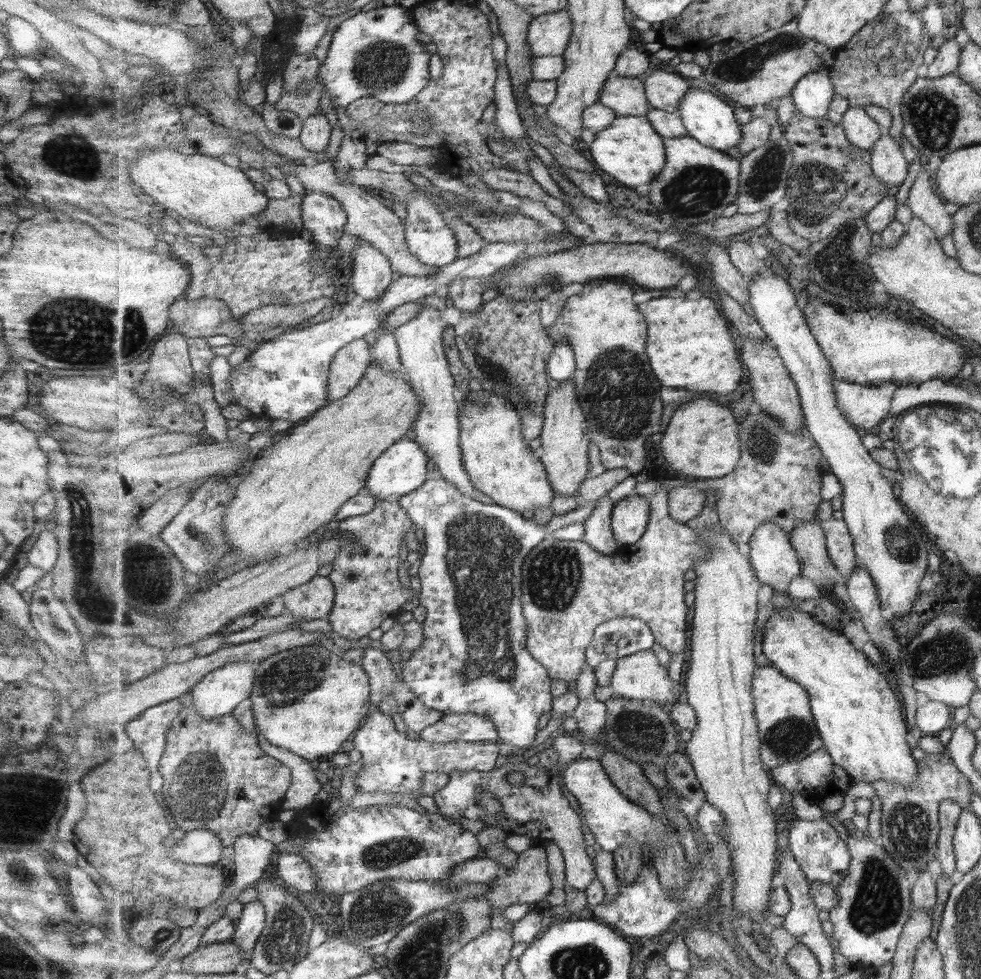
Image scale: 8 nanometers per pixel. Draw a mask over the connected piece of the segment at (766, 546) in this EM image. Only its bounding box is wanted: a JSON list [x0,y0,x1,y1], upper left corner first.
[750,522,802,594]

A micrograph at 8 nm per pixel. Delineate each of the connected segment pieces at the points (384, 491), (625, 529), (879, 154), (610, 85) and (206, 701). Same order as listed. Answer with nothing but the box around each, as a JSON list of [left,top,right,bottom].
[[365,437,434,501],[612,494,651,547],[869,130,909,188],[599,74,651,117],[192,662,257,720]]

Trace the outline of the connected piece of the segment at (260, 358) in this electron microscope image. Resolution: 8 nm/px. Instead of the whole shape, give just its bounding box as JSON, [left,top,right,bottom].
[230,242,530,424]

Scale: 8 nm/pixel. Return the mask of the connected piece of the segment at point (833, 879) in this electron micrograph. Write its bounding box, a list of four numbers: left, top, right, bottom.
[789,819,851,888]

